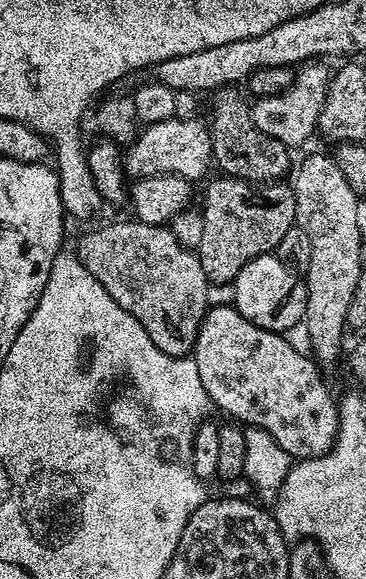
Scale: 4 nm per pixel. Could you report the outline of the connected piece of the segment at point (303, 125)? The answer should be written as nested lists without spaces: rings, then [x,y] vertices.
[[[309,62],[295,73],[292,85],[282,94],[259,97],[251,105],[254,126],[262,130],[270,138],[282,142],[289,150],[296,150],[299,144],[304,144],[318,132],[322,102],[326,102],[330,68],[324,62]]]

